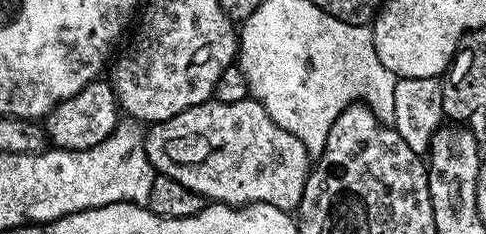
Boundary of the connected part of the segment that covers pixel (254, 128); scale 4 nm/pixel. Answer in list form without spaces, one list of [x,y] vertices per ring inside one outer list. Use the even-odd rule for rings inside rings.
[[[250,96],[237,100],[237,104],[214,100],[202,102],[169,120],[154,123],[145,134],[145,152],[156,174],[164,174],[177,180],[177,184],[185,184],[185,188],[197,192],[204,200],[236,208],[264,202],[288,212],[294,211],[303,195],[309,173],[305,144],[278,126],[261,103]]]

